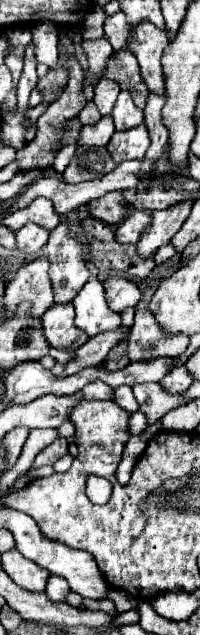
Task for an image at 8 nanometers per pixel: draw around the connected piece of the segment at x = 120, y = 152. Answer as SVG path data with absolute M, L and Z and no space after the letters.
M140 124L130 130L116 132L106 148L108 148L108 152L112 152L112 158L116 160L116 164L120 164L122 160L144 158L148 146L150 146L148 128L146 128L146 124Z

